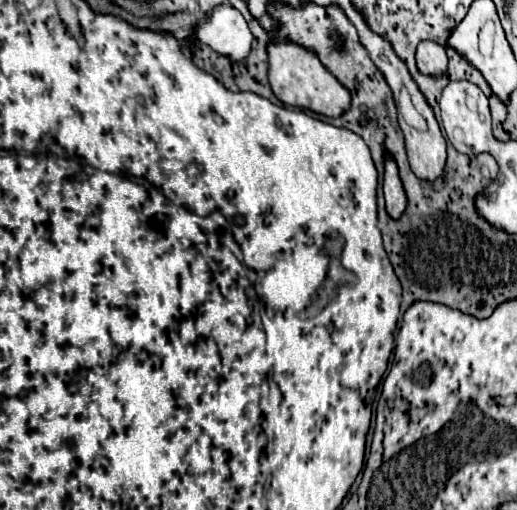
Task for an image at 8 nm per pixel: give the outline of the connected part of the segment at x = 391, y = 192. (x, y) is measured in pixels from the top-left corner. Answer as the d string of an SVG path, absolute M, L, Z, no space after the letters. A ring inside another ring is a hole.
M390 154L384 156L384 198L386 198L386 212L394 220L398 220L398 216L406 212L406 192L398 176L398 166Z

